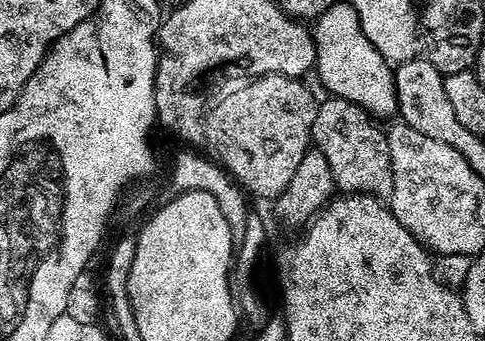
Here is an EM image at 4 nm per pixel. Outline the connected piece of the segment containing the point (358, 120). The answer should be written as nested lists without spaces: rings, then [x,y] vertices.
[[[327,98],[327,101],[320,103],[318,105],[315,121],[311,127],[311,139],[313,141],[314,147],[317,147],[321,150],[321,154],[325,154],[325,158],[329,161],[329,170],[333,170],[333,182],[335,183],[336,189],[340,193],[350,194],[352,192],[363,192],[366,196],[378,196],[380,198],[390,197],[391,191],[393,190],[393,162],[389,158],[389,146],[387,145],[387,133],[381,127],[378,128],[376,121],[373,117],[370,116],[368,112],[361,106],[357,106],[353,102],[348,100],[341,100],[338,98]]]

